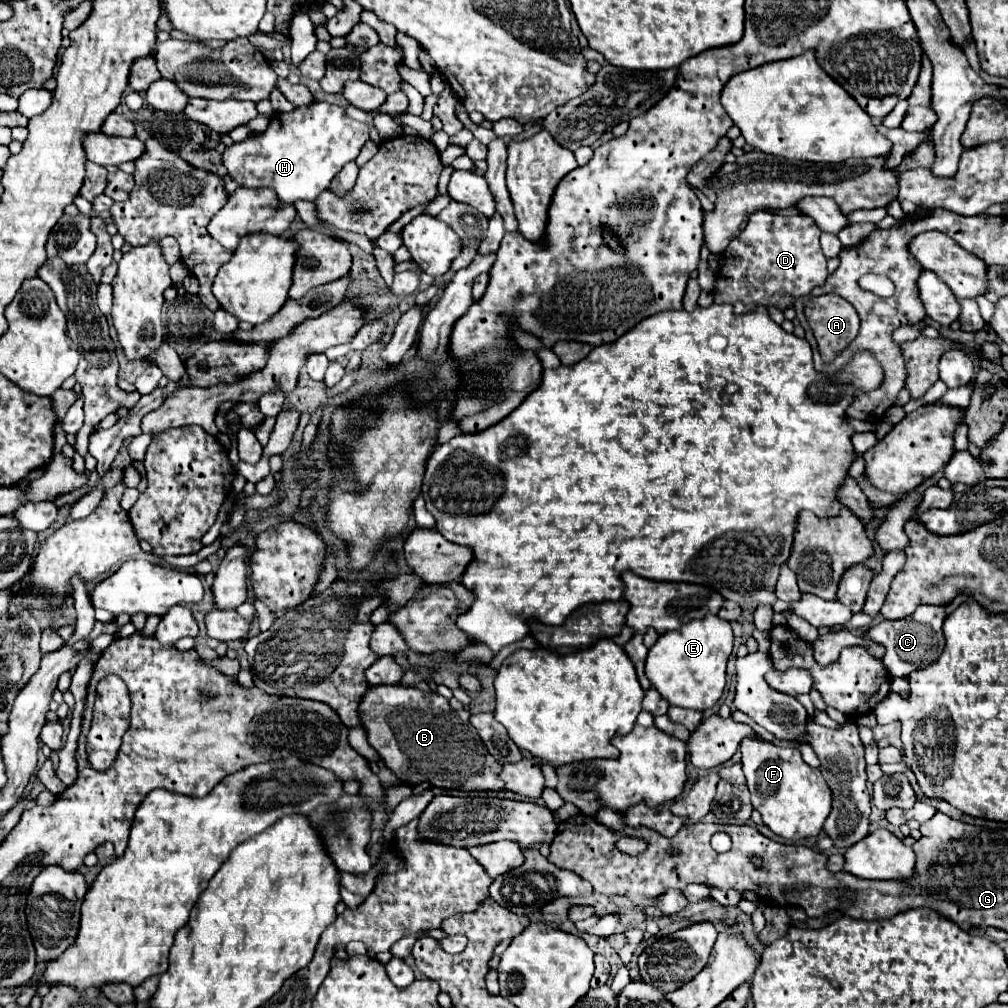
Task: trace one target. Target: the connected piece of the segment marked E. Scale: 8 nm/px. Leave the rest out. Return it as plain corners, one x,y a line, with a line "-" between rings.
719,616
693,620
679,630
669,630
657,638
645,660
645,674
651,686
671,706
709,710
717,704
725,688
725,666
733,650
733,632
729,622

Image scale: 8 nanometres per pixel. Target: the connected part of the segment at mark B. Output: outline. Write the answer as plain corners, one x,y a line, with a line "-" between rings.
379,684
371,686
365,696
359,702
359,716
361,724
367,732
369,744
377,750
377,754
383,758
385,766
395,772
395,776
409,784
427,782
431,786
447,788
447,790
461,790
461,792
473,792
473,790
503,790
503,780
499,778
501,764
489,754
481,738
477,736
477,730
469,722
469,712
465,708
453,708
449,706
449,700
441,698
439,694
425,694
417,688
407,688
399,684

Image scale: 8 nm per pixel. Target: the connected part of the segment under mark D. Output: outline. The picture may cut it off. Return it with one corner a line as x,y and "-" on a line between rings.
765,210
755,212
745,230
723,252
725,264
719,270
713,290
715,302
733,304
737,314
755,312
759,306
791,308
797,298
825,284
827,258
819,248
819,236
819,226
805,214
781,216

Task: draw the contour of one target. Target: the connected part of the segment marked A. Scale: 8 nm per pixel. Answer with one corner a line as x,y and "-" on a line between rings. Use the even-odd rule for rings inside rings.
837,294
811,298
805,304
805,316
825,364
841,354
859,332
860,319
855,308

